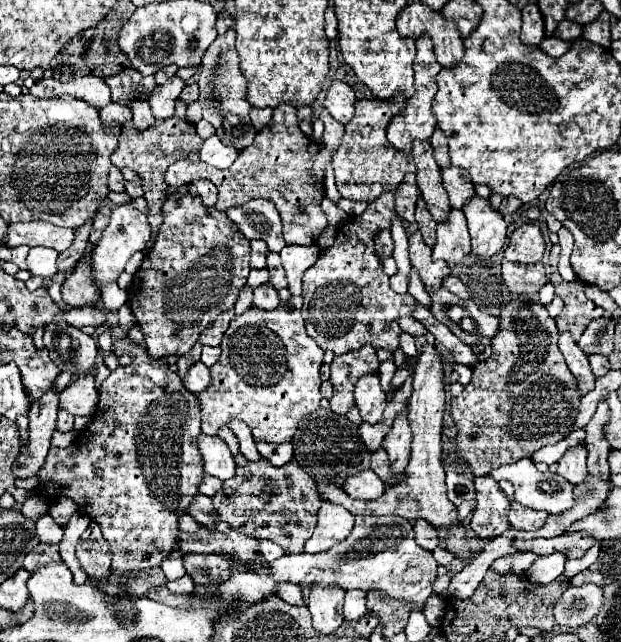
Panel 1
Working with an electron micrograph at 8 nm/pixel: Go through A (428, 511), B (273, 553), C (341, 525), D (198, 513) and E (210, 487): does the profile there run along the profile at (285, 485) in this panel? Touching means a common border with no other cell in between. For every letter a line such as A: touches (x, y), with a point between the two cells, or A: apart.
A: touches (317, 491)
B: touches (275, 543)
C: touches (314, 527)
D: touches (214, 509)
E: touches (218, 491)

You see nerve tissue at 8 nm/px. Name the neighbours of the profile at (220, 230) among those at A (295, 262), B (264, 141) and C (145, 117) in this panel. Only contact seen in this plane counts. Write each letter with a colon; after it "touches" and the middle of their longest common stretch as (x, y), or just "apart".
A: apart
B: touches (219, 209)
C: apart

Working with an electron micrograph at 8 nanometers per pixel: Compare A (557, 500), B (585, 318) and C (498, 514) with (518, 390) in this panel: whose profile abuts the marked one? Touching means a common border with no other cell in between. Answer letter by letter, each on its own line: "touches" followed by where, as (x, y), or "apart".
A: touches (509, 463)
B: touches (556, 326)
C: touches (481, 476)

